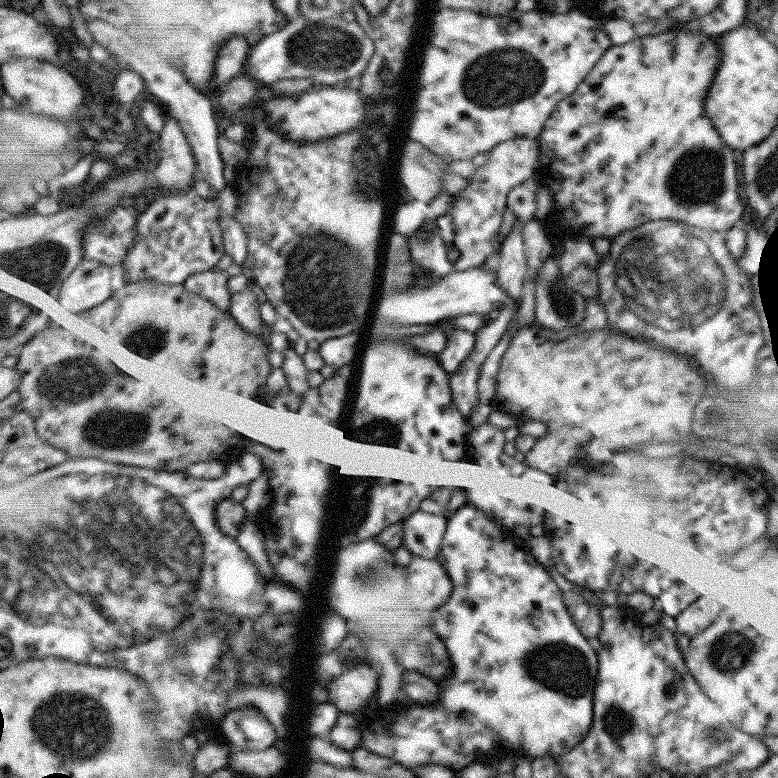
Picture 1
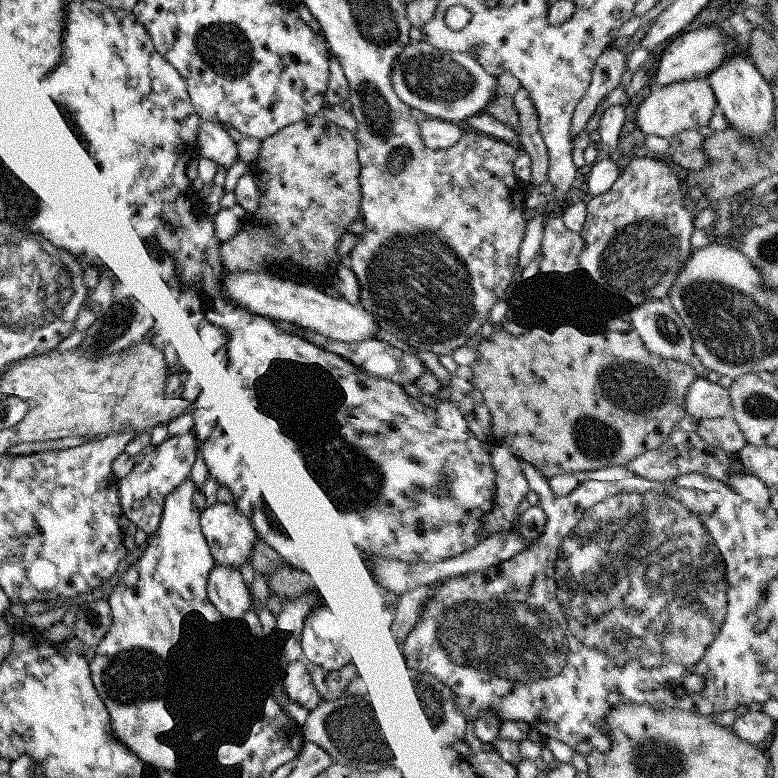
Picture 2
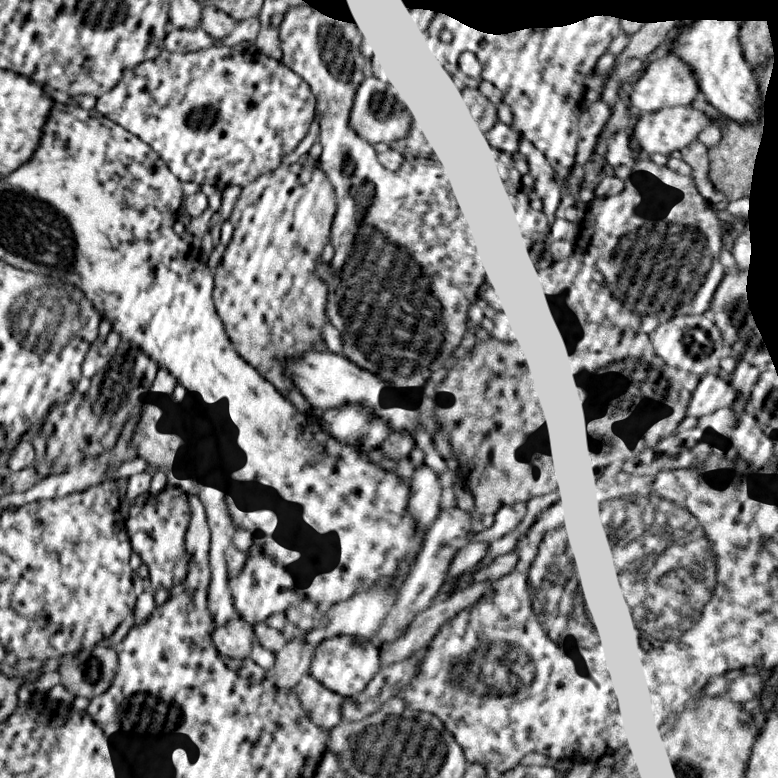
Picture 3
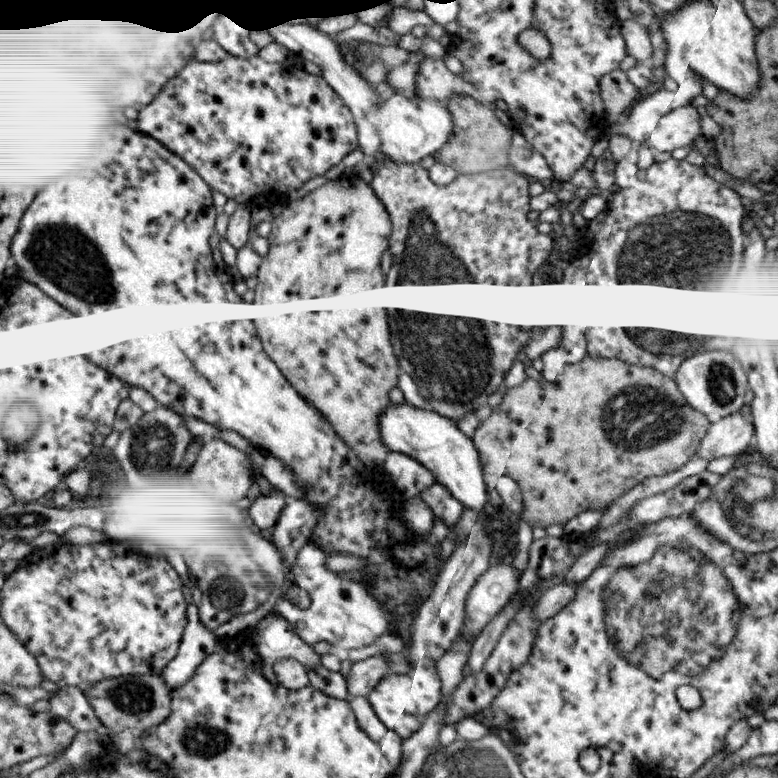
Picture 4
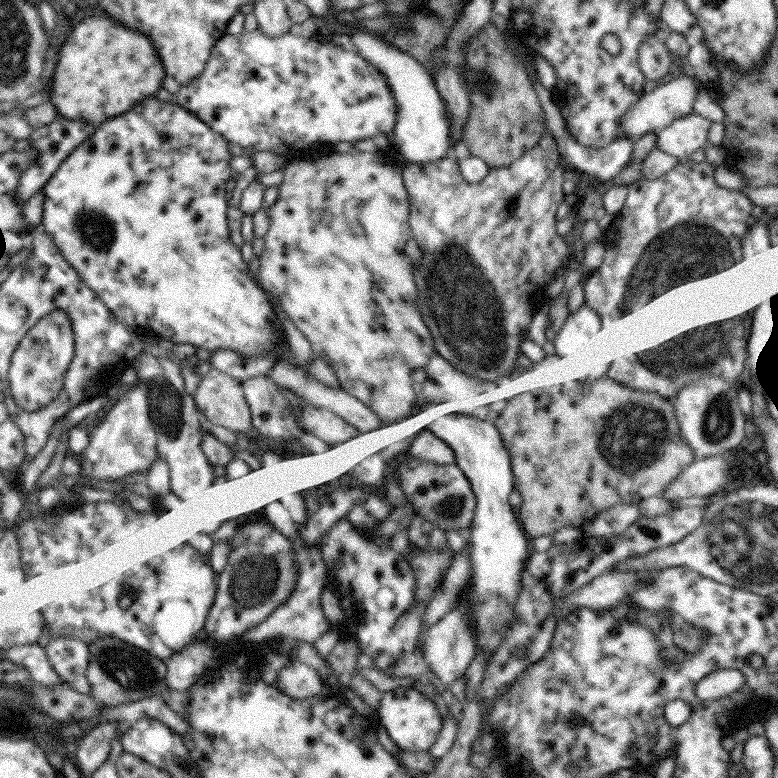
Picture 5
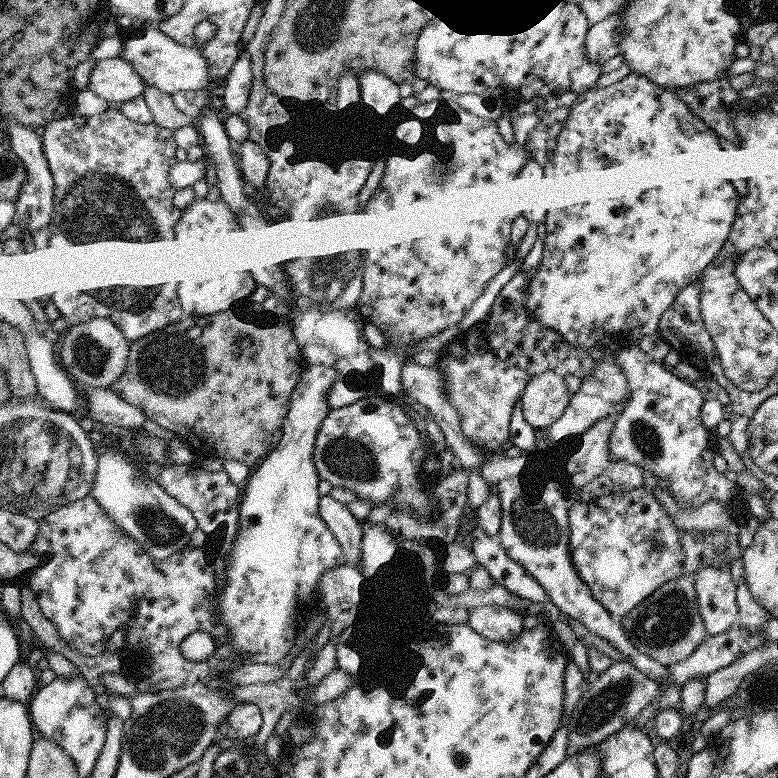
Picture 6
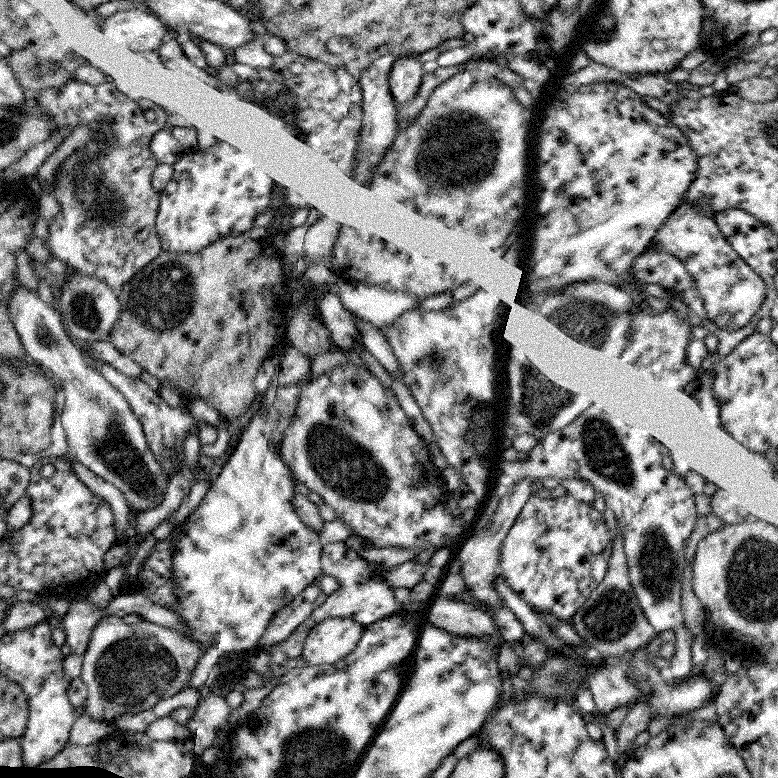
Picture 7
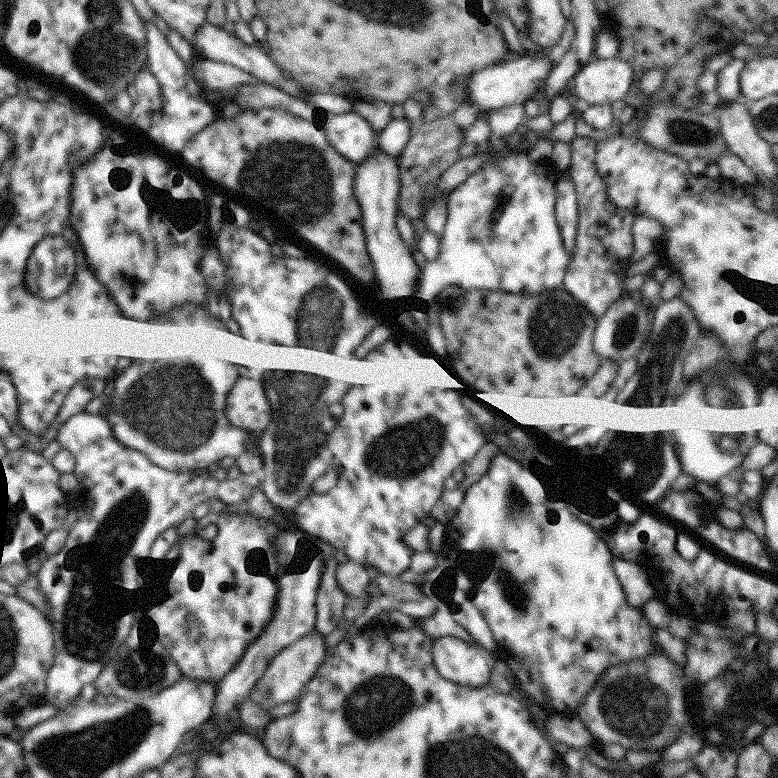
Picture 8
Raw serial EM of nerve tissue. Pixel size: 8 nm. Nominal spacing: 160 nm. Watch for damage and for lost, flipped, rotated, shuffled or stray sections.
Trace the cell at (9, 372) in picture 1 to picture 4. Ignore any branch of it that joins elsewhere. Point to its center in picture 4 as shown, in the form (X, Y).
(730, 437)

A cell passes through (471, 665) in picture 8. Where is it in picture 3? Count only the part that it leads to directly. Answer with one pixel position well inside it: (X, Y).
(345, 664)

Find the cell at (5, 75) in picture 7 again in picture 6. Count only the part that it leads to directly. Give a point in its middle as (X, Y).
(34, 207)

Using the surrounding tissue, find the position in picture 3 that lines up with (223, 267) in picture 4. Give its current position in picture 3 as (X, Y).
(181, 242)

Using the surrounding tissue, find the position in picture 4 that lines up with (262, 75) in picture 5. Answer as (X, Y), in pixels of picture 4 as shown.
(224, 106)

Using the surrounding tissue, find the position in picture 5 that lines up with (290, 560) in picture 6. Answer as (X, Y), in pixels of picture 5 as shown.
(482, 629)

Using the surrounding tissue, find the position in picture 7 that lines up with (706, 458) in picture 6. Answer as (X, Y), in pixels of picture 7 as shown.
(650, 457)

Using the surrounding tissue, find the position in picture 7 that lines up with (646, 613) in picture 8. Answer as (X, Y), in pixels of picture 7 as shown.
(130, 589)

